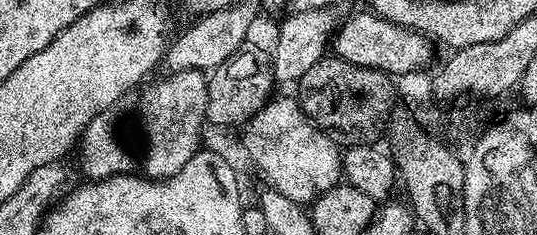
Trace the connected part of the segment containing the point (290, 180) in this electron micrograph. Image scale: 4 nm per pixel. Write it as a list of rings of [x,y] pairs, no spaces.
[[[270,97],[254,118],[244,123],[241,146],[245,154],[265,173],[270,187],[290,200],[311,204],[323,192],[342,181],[342,151],[303,112],[296,97]]]

